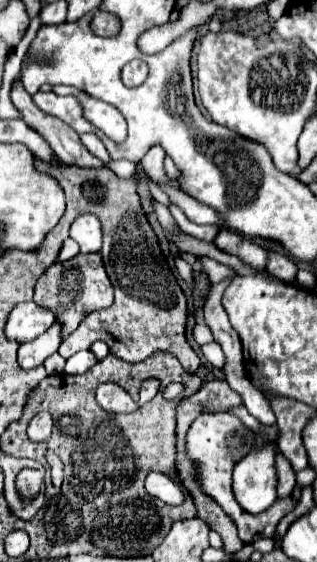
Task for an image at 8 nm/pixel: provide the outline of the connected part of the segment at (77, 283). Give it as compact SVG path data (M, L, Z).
M77 254L67 262L55 262L39 276L33 302L43 308L51 308L57 314L57 320L65 322L65 336L71 334L87 314L109 308L113 304L113 286L105 274L101 254Z

